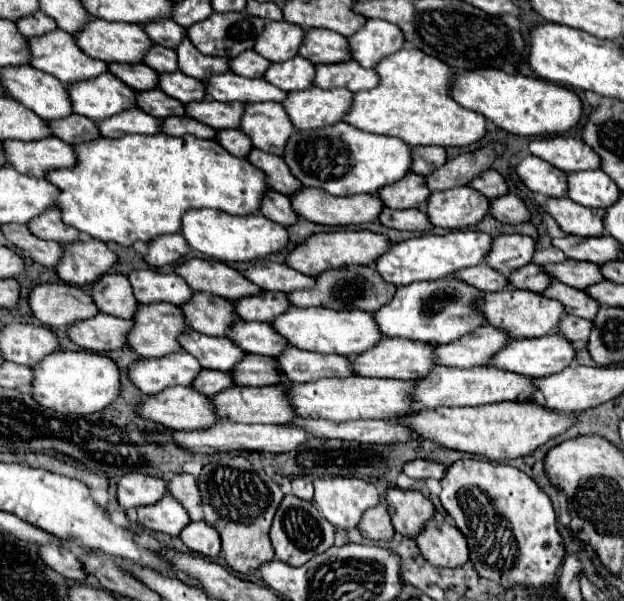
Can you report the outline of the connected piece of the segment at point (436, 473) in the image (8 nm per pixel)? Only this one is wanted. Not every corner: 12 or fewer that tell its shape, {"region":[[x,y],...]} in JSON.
{"region":[[415,459],[403,467],[413,479],[443,479],[447,465]]}

